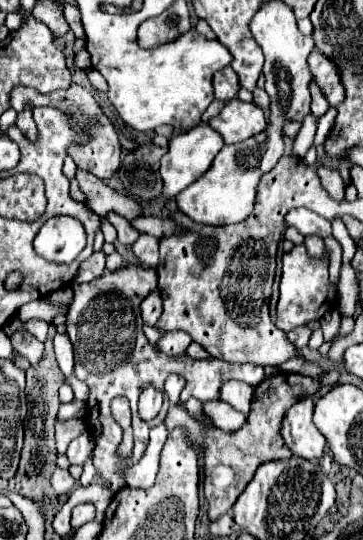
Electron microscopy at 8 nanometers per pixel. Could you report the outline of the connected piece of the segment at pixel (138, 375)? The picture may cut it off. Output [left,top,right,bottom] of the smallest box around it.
[66,264,264,492]

